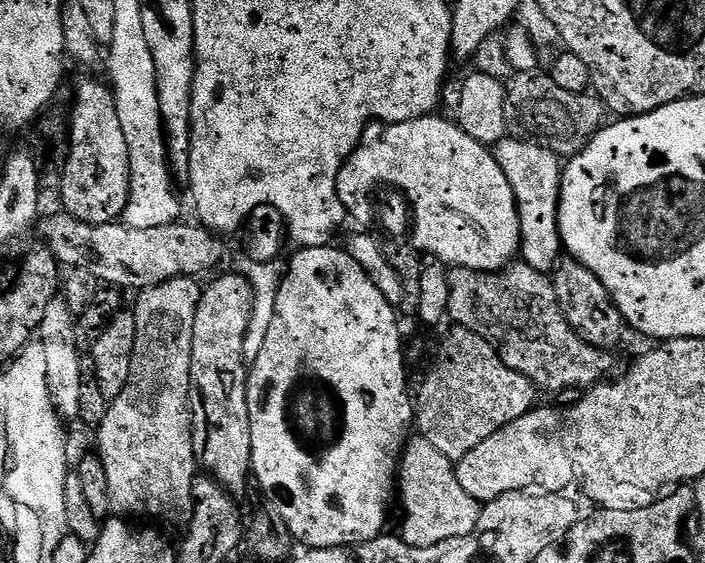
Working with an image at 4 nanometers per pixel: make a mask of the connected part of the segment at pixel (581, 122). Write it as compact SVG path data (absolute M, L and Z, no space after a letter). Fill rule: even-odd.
M543 70L512 72L509 77L504 84L504 113L509 137L530 140L561 158L571 158L590 143L592 135L605 123L605 106L595 94L562 90L562 86Z

